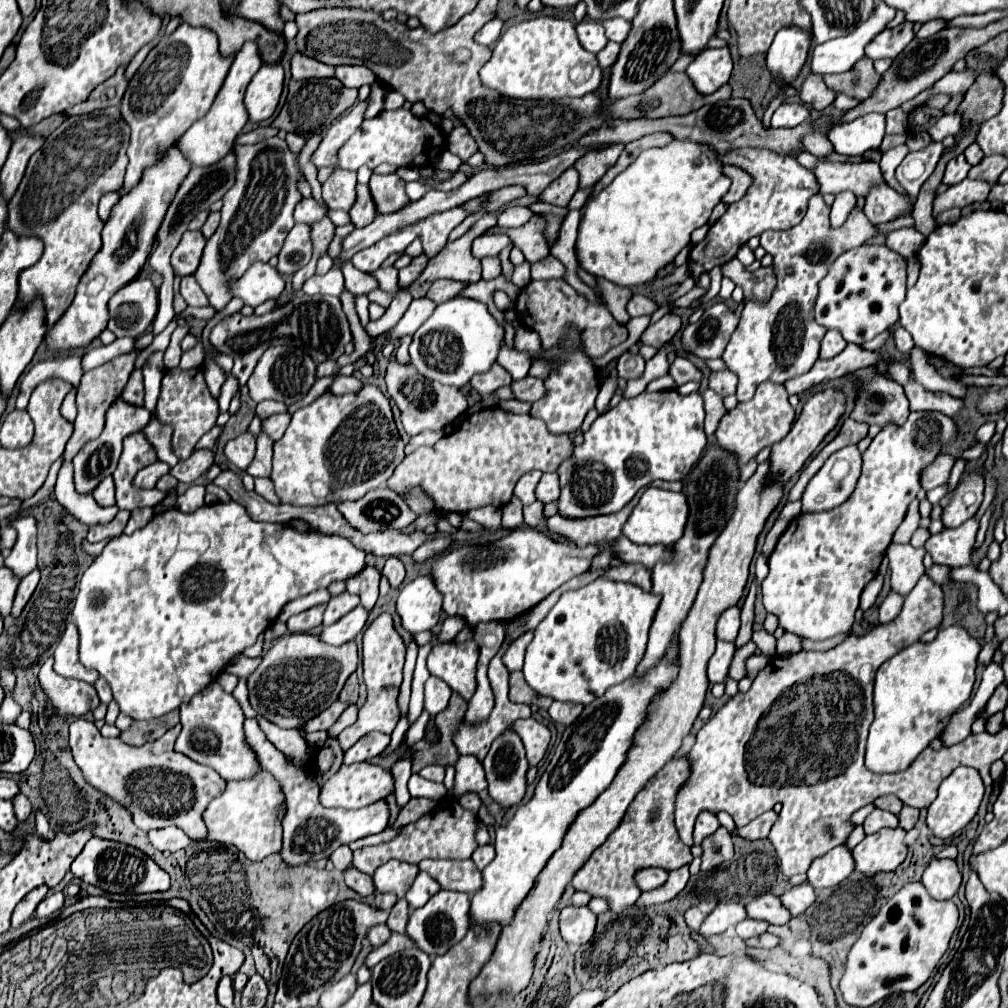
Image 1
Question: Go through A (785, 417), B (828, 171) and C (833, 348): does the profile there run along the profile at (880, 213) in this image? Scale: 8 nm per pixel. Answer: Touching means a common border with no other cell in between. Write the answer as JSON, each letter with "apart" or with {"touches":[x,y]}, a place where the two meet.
{"A":"apart","B":{"touches":[871,187]},"C":"apart"}

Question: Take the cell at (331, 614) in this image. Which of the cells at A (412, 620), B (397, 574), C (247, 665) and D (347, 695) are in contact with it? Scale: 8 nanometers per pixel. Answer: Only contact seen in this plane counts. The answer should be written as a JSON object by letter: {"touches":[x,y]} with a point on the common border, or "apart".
{"A":"apart","B":"apart","C":"apart","D":"apart"}

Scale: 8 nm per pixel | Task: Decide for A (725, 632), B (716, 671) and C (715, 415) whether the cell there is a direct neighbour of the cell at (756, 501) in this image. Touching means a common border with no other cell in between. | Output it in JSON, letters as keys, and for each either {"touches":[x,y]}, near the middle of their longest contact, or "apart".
{"A":{"touches":[719,617]},"B":{"touches":[708,662]},"C":"apart"}

